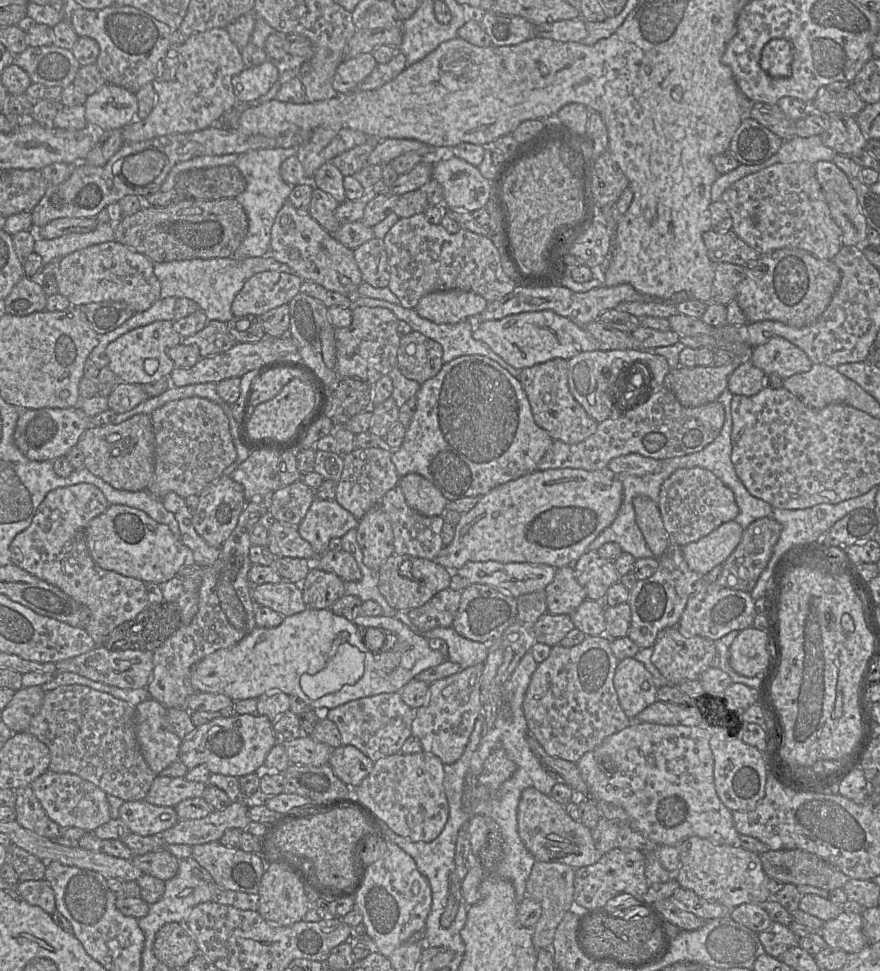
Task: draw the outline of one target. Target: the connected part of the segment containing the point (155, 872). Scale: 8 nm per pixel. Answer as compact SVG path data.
M166 848L133 856L131 862L143 873L157 877L163 881L172 878L178 871L179 859Z

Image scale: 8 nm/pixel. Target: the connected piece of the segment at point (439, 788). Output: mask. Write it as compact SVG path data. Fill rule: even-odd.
M422 751L416 754L401 752L374 762L369 775L353 790L355 798L370 814L383 821L393 832L412 841L431 842L442 832L449 815L449 805L444 790L444 763L434 754Z

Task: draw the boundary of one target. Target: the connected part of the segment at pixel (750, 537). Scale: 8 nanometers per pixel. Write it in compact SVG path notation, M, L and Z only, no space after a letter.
M763 517L752 522L744 530L742 538L734 551L722 563L723 569L714 583L723 588L750 593L766 568L781 531L782 525L772 517Z

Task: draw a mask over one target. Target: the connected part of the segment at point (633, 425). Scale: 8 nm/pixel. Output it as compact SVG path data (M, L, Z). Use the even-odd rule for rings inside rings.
M649 384L638 394L627 395L621 415L599 422L596 431L585 440L567 444L553 440L539 461L537 470L573 468L588 471L605 470L616 457L637 453L659 461L701 451L720 434L724 424L724 407L717 400L708 404L684 407L667 388L652 394L646 402L636 405L649 394Z

